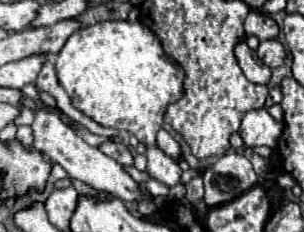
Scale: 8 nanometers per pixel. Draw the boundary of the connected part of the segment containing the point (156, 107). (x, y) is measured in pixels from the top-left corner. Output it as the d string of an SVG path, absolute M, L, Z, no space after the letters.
M105 21L81 28L69 36L55 58L61 86L67 90L75 108L101 126L127 130L147 146L147 172L151 178L175 186L181 168L175 160L155 148L155 136L163 126L167 106L183 96L185 72L163 52L159 38L140 21Z

